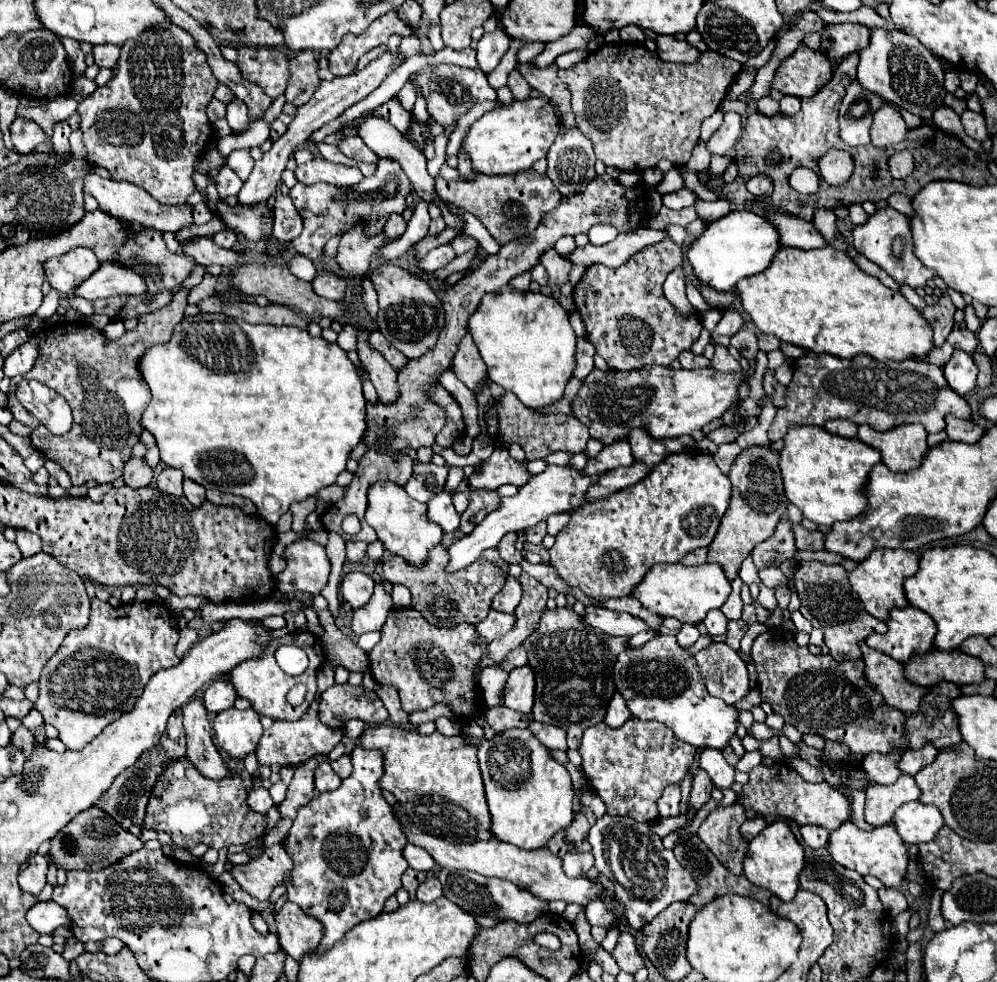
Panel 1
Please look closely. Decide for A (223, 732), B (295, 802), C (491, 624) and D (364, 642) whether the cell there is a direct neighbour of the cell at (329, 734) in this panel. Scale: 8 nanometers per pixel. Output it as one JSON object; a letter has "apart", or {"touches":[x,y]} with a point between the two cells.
{"A":{"touches":[259,739]},"B":{"touches":[310,758]},"C":"apart","D":"apart"}

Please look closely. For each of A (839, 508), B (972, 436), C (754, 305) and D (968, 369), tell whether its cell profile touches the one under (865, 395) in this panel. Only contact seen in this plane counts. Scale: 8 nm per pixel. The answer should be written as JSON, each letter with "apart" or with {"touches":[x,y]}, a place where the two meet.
{"A":{"touches":[801,425]},"B":{"touches":[956,417]},"C":{"touches":[857,355]},"D":{"touches":[950,384]}}

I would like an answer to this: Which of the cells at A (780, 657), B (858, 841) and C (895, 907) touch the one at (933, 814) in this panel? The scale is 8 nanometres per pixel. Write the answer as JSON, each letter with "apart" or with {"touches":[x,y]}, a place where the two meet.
{"A":"apart","B":{"touches":[898,832]},"C":"apart"}

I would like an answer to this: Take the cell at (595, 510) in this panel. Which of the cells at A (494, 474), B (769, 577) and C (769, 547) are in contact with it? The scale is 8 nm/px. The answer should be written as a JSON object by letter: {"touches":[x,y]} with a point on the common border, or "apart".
{"A":"apart","B":"apart","C":"apart"}

